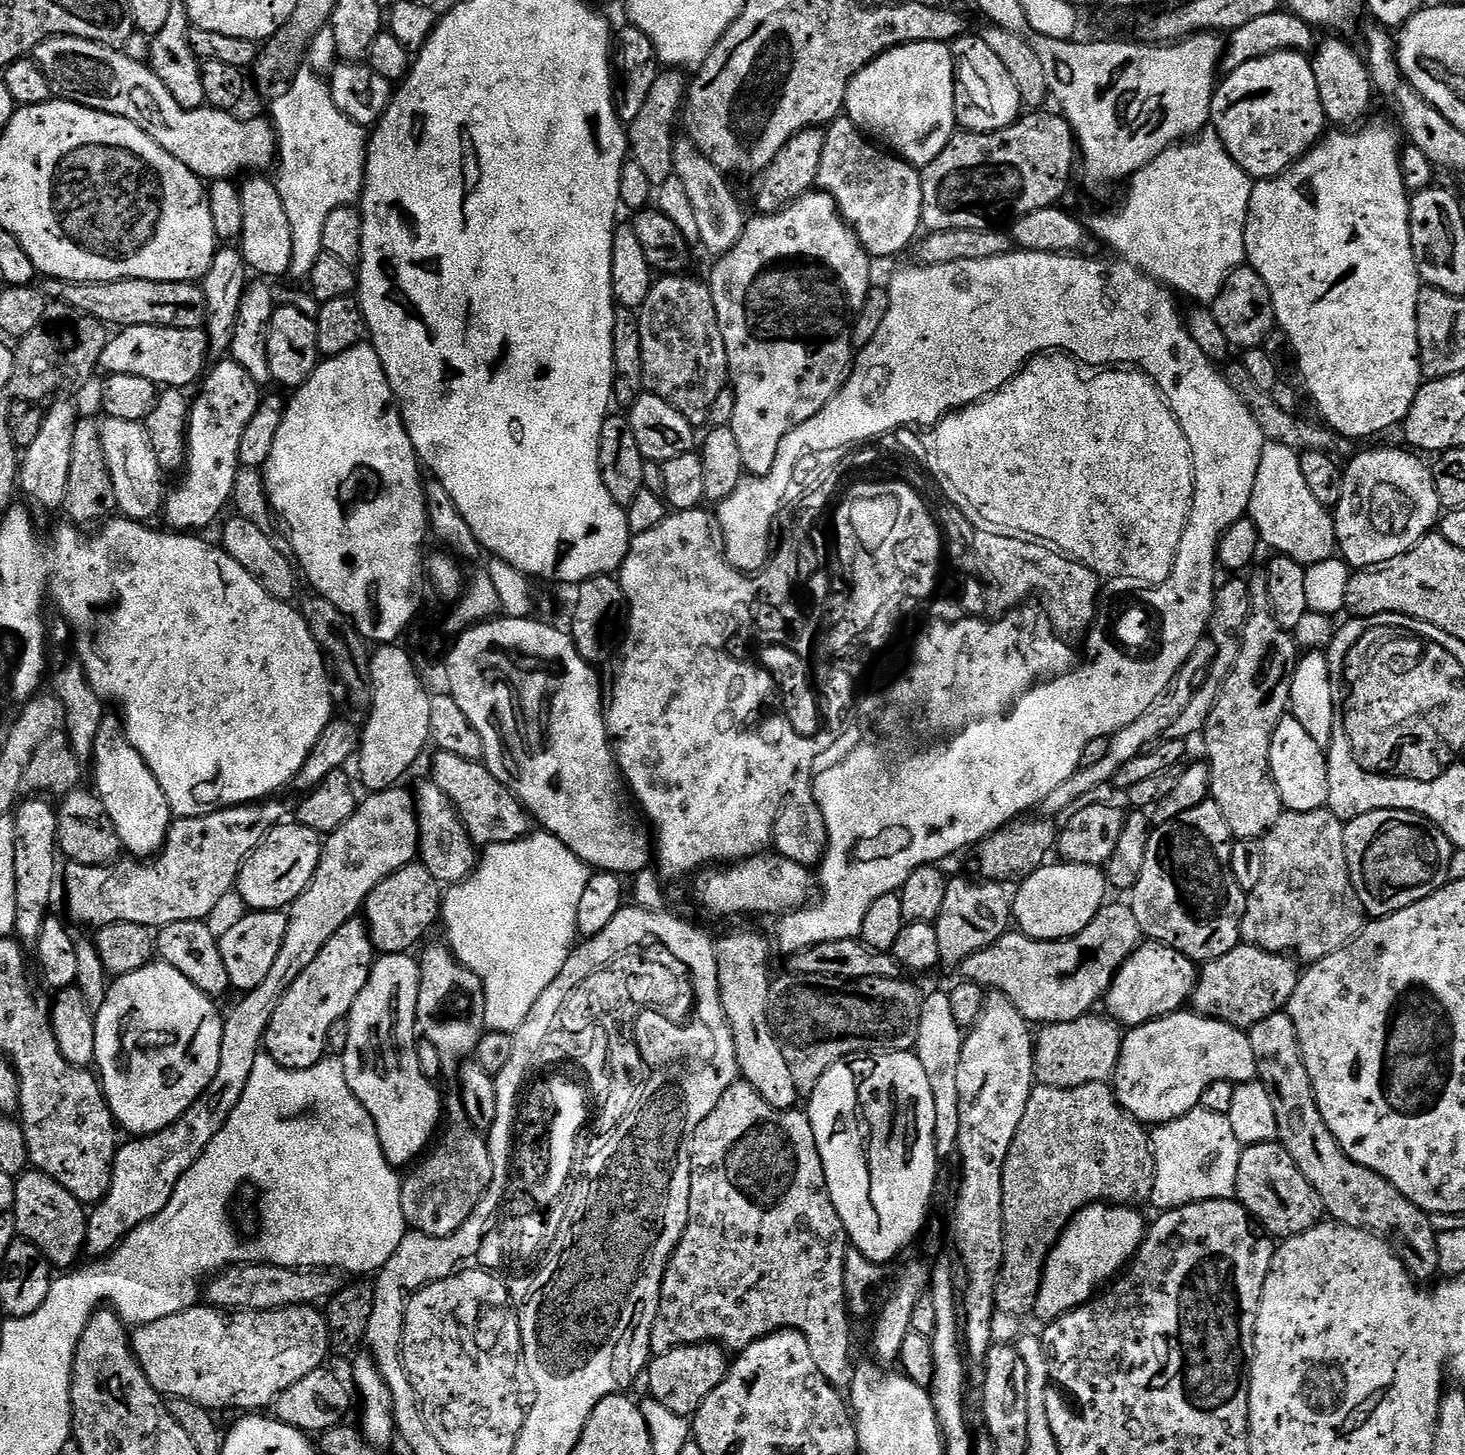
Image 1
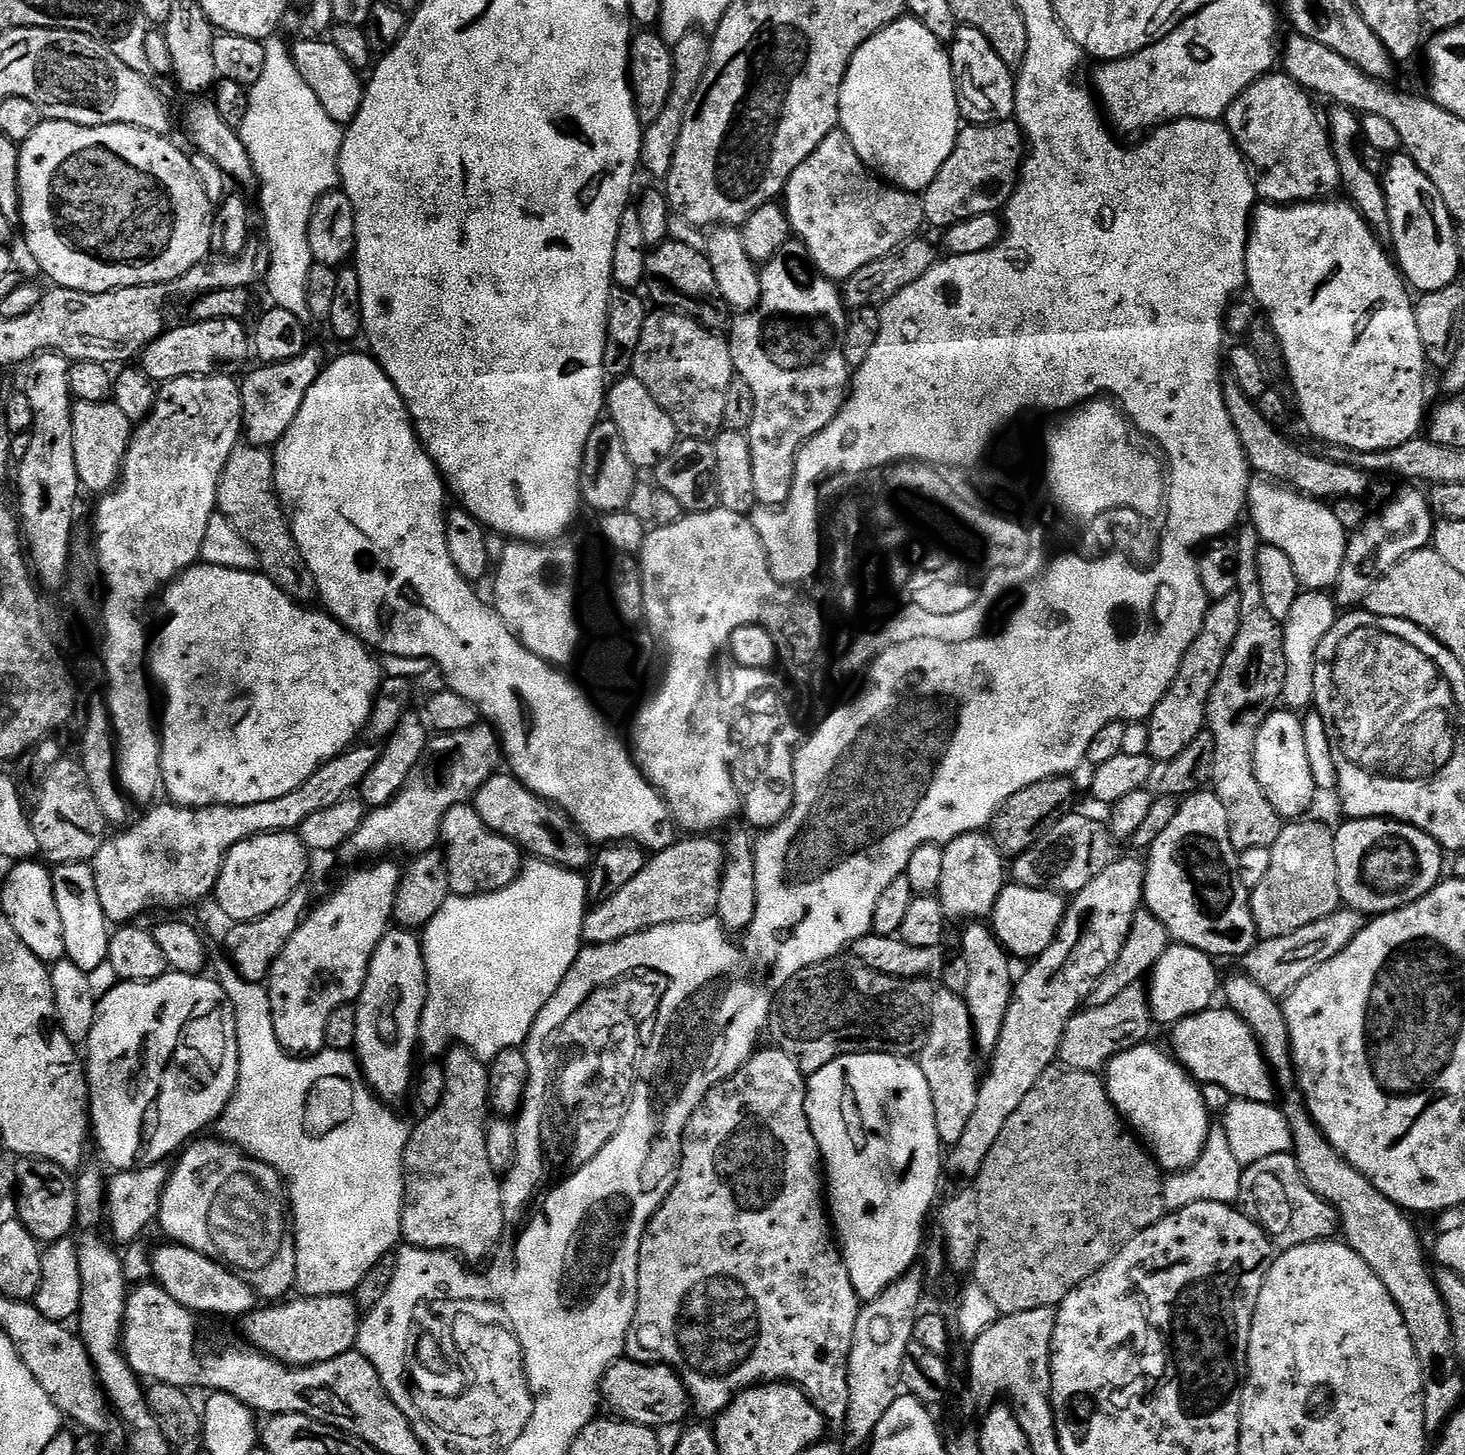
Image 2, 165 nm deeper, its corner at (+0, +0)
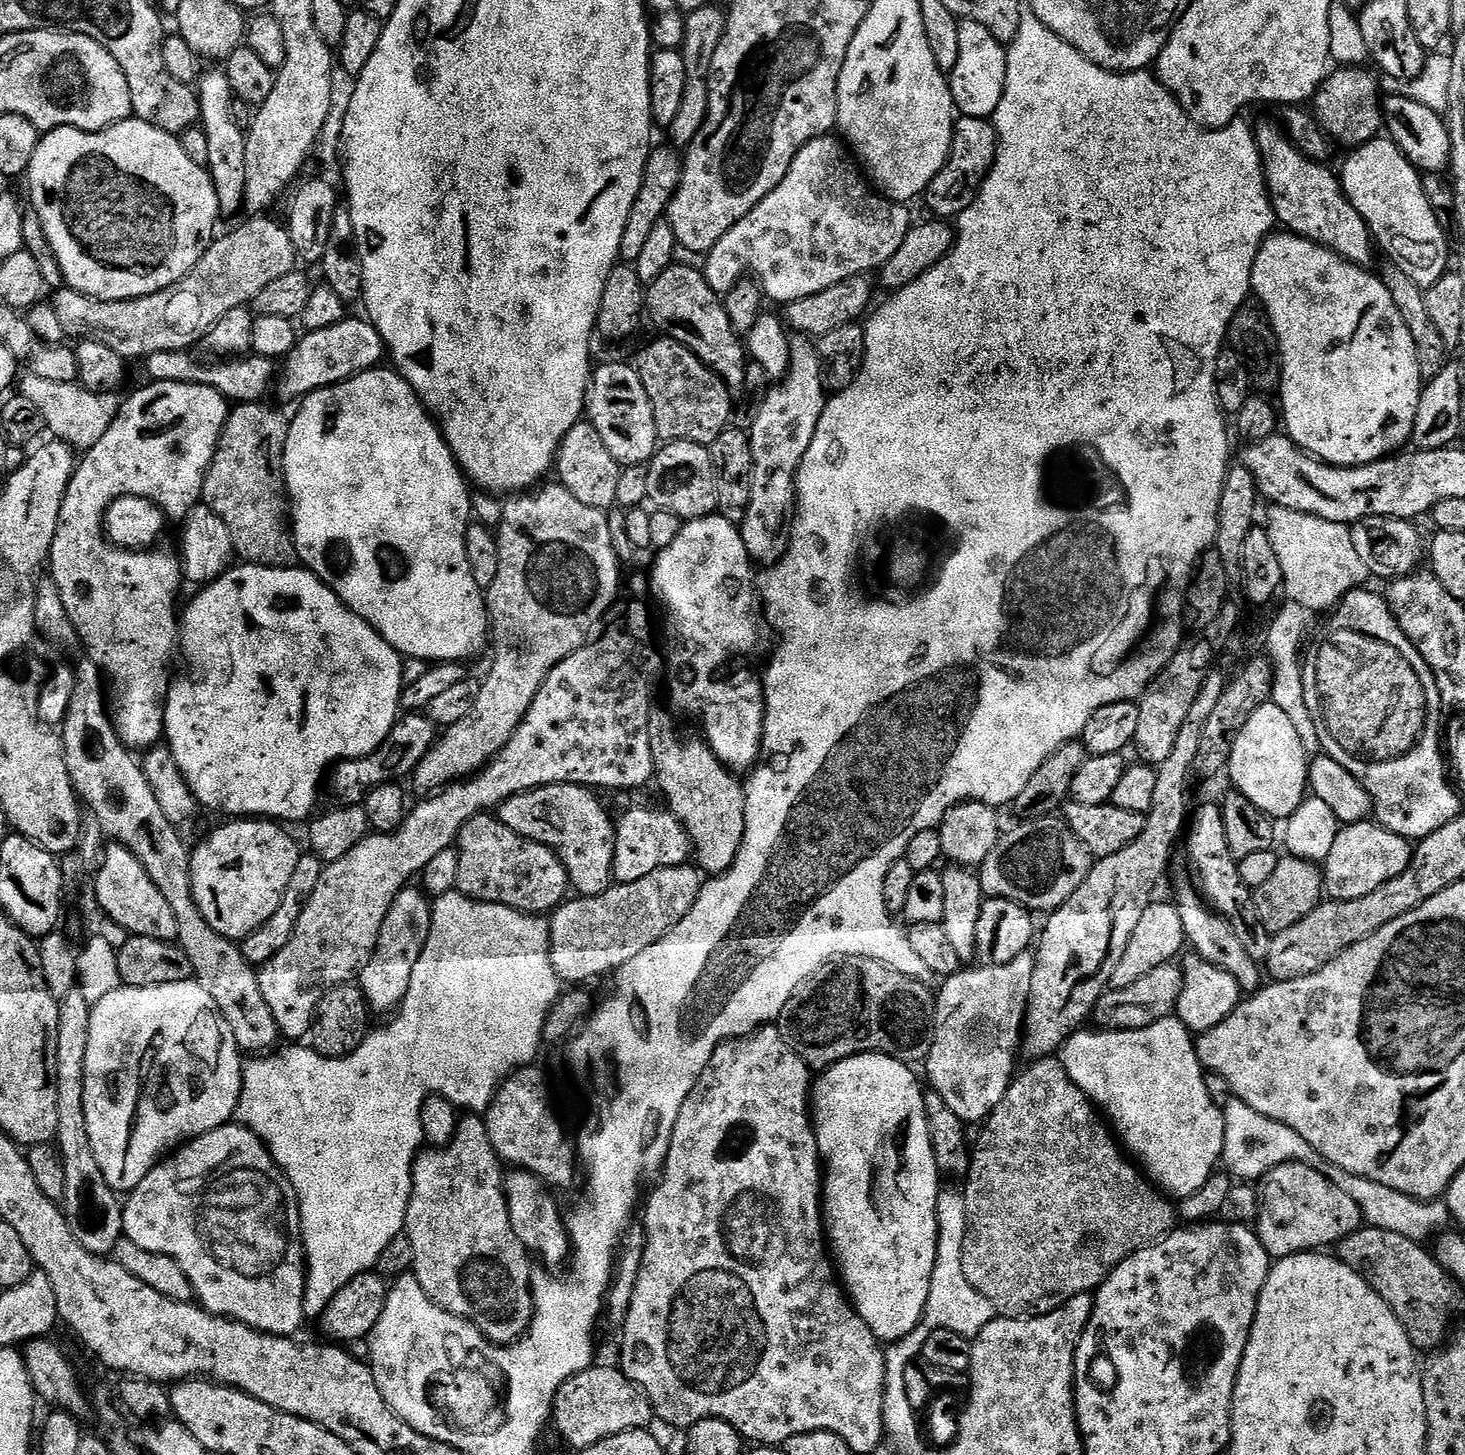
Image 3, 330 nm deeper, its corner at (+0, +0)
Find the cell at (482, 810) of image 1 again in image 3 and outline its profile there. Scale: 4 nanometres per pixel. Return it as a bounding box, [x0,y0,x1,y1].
[498,784,616,896]

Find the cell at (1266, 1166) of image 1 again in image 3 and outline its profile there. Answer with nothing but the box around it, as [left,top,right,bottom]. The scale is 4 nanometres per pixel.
[1254,1162,1362,1258]

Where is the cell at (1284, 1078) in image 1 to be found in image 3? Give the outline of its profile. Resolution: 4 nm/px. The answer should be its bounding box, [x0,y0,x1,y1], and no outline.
[1174,887,1262,994]

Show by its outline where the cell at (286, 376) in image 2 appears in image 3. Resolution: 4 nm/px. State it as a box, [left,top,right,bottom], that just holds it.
[274,318,385,402]

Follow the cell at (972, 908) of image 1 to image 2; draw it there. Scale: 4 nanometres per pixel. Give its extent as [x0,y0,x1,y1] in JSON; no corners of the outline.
[938,832,1006,922]

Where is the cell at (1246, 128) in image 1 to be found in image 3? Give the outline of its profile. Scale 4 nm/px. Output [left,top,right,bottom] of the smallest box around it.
[1254,123,1374,265]

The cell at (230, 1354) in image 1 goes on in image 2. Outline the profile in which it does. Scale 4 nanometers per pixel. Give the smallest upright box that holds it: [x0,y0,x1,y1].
[243,1295,362,1368]

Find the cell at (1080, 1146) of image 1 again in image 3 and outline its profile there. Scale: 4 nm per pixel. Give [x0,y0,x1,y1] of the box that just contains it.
[962,1058,1178,1320]

